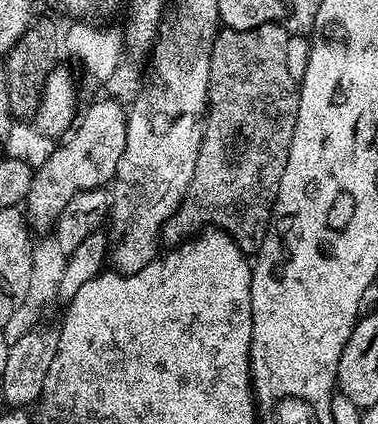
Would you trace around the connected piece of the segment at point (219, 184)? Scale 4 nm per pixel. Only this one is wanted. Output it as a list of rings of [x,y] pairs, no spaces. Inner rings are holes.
[[[269,22],[268,24],[260,24],[256,28],[248,28],[247,30],[227,30],[222,28],[219,29],[218,35],[214,37],[214,43],[210,49],[208,105],[202,128],[202,142],[198,146],[196,172],[192,176],[192,184],[188,184],[188,192],[184,196],[180,208],[176,208],[174,215],[162,226],[160,238],[167,247],[173,248],[179,242],[210,227],[222,230],[247,256],[257,255],[258,250],[264,244],[266,227],[270,225],[270,214],[274,210],[274,201],[280,188],[280,176],[284,176],[284,164],[288,164],[288,148],[292,140],[292,132],[296,132],[296,116],[300,108],[300,100],[298,99],[299,79],[293,78],[288,72],[288,40],[290,39],[291,31],[289,29],[285,30],[284,27],[285,25],[282,22]]]

